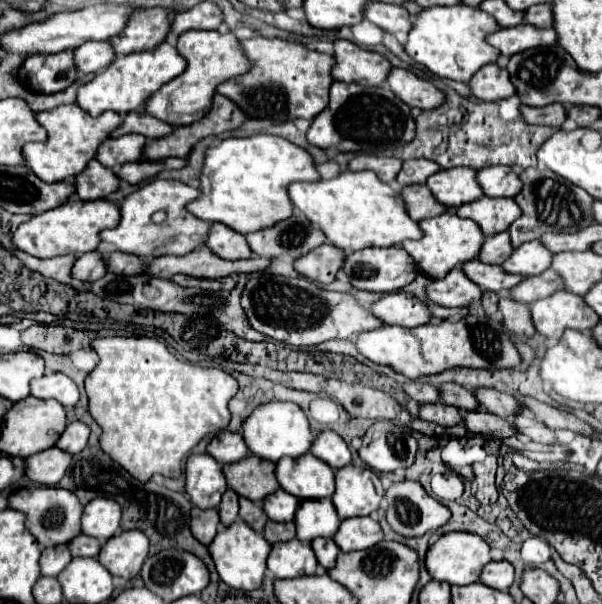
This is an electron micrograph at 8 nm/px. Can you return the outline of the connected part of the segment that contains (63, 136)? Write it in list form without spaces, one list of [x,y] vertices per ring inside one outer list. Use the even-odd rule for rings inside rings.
[[[63,104],[53,110],[43,110],[35,114],[37,122],[47,130],[45,142],[29,142],[23,146],[23,164],[31,168],[41,180],[45,182],[59,182],[69,180],[77,170],[85,168],[85,162],[95,156],[95,150],[101,140],[109,136],[109,130],[117,126],[121,116],[117,112],[103,112],[101,116],[93,118],[85,114],[77,104]]]

